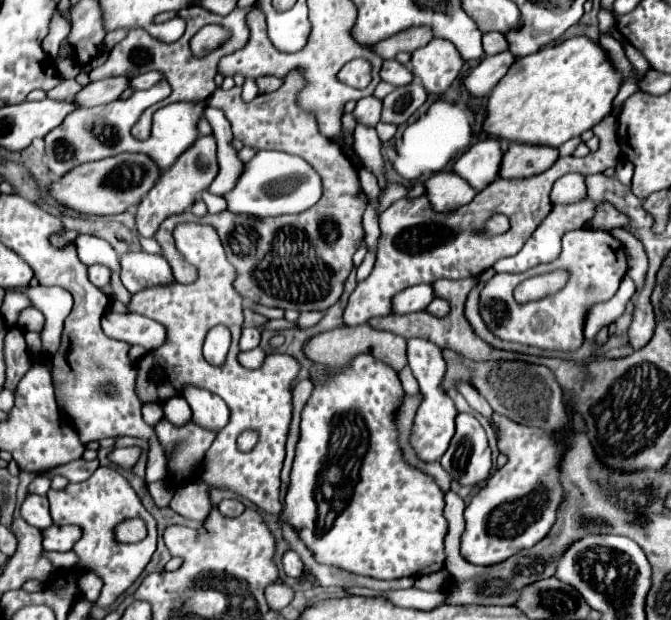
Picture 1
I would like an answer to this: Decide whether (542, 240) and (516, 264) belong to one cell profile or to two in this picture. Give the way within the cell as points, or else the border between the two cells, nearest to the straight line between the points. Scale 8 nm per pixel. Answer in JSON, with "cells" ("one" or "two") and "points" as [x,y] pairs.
{"cells":"one","points":[[535,253],[522,260]]}

